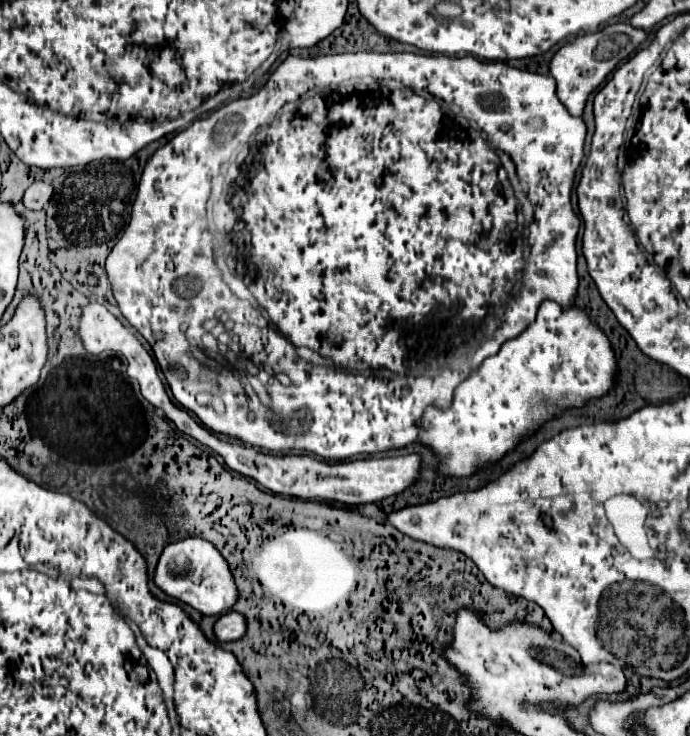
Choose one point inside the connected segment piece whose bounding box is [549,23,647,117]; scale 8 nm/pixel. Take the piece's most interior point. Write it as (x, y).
(580, 66)

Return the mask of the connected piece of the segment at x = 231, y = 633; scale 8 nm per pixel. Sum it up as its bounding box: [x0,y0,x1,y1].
[213,611,245,643]

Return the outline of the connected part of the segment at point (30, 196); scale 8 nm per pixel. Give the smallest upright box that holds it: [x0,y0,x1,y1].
[21,181,53,211]

